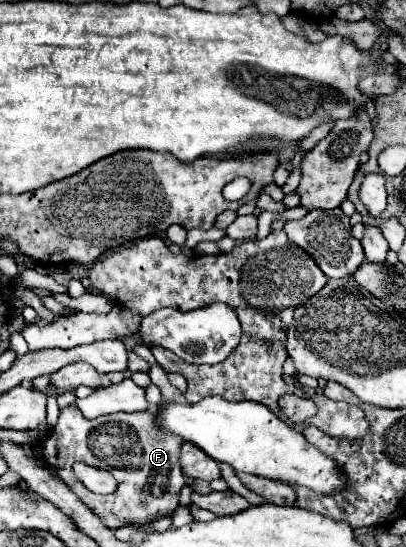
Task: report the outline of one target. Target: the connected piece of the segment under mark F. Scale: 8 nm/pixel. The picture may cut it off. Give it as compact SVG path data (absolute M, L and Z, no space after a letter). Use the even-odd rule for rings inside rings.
M69 405L65 409L61 409L59 415L59 423L51 429L49 437L45 439L45 461L59 473L59 477L63 477L65 485L69 485L69 489L109 527L109 529L117 529L129 523L149 523L167 515L173 515L175 507L179 505L179 491L185 485L185 477L181 473L181 465L179 465L179 453L181 453L181 445L183 439L171 431L165 431L159 423L157 417L149 411L139 411L139 413L113 413L113 415L101 415L95 419L87 419L83 417L83 413L75 407ZM73 463L87 463L87 465L95 465L101 467L105 471L109 471L117 481L119 481L119 489L113 495L97 495L91 493L89 489L85 489L81 485L81 481L73 475Z

